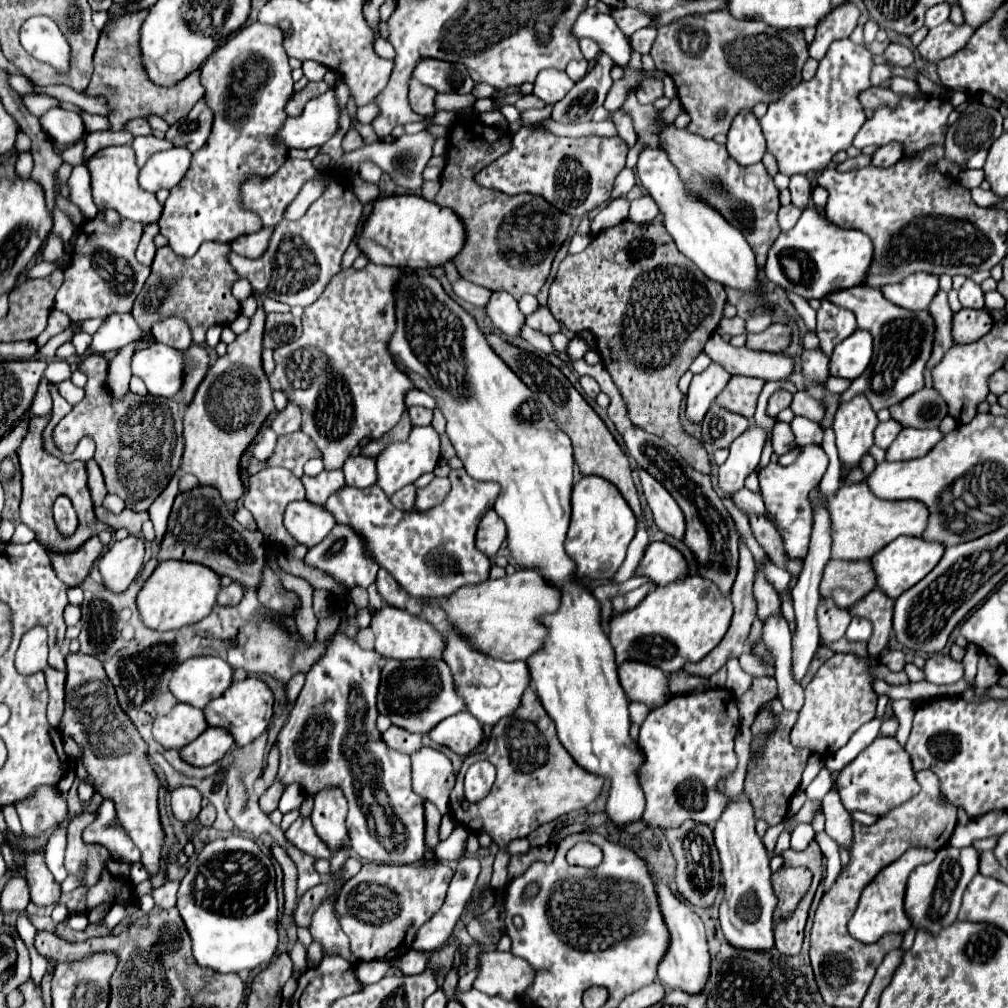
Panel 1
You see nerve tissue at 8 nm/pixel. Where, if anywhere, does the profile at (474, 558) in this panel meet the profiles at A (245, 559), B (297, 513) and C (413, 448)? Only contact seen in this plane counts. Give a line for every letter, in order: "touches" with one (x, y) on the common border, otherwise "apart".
A: apart
B: touches (331, 512)
C: touches (382, 491)

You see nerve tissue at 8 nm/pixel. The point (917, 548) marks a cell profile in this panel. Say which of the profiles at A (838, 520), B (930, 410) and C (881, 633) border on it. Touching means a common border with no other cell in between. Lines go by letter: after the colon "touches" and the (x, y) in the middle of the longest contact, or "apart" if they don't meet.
A: touches (892, 541)
B: apart
C: touches (886, 593)

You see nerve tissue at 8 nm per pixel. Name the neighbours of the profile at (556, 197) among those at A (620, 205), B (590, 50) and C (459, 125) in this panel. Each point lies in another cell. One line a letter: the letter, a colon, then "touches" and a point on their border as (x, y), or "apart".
A: touches (601, 205)
B: apart
C: touches (517, 193)

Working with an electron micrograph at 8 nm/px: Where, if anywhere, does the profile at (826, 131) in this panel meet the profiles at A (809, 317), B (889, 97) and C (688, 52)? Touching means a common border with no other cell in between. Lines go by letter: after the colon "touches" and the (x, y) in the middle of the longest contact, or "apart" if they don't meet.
A: apart
B: touches (858, 94)
C: touches (785, 92)

